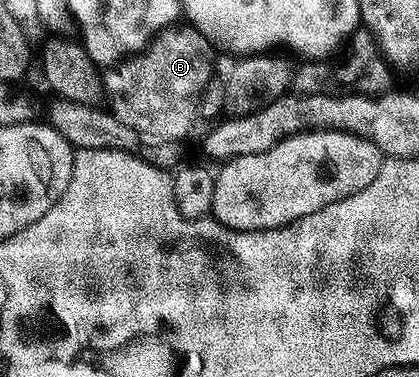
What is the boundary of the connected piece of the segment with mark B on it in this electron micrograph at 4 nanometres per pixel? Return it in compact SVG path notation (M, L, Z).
M171 27L162 30L133 59L119 61L117 65L107 68L104 73L104 97L110 104L108 109L116 119L134 128L146 139L161 139L163 142L177 142L194 125L194 116L198 113L203 100L205 84L215 76L214 53L212 42L198 29Z

